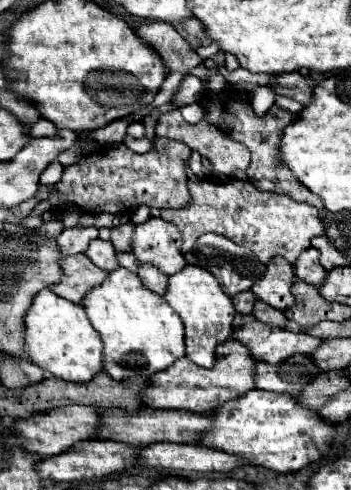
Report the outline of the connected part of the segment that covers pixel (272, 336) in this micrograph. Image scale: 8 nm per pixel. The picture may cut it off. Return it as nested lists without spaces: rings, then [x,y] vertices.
[[[261,321],[243,323],[239,331],[235,331],[231,337],[247,345],[257,361],[267,363],[285,361],[295,353],[313,353],[323,343],[323,339],[319,337],[307,333],[293,333],[285,329],[271,329]]]

